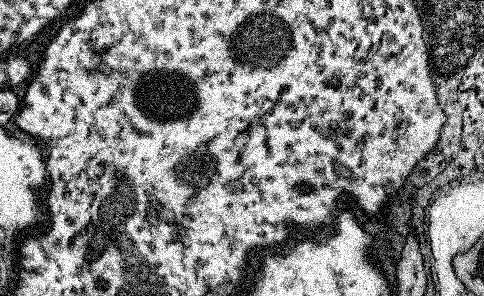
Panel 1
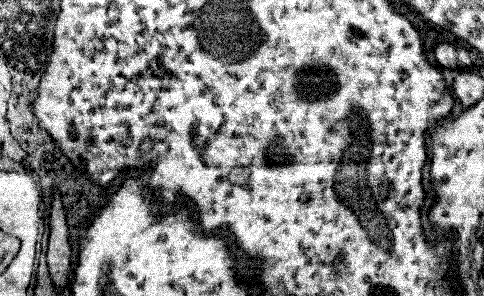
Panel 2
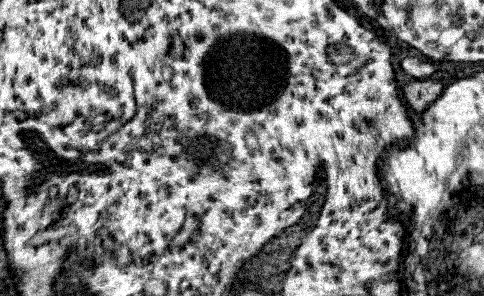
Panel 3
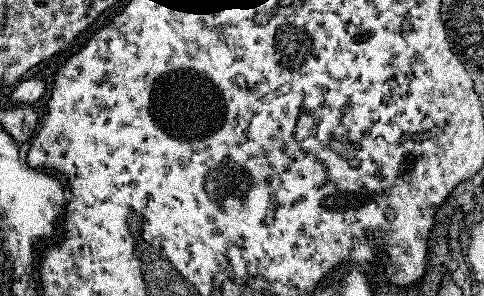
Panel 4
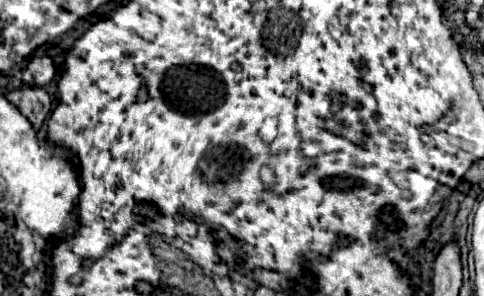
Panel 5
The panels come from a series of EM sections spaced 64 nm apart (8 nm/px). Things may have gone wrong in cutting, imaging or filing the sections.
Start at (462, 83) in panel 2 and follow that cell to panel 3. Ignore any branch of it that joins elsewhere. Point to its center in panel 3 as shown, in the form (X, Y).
(419, 92)

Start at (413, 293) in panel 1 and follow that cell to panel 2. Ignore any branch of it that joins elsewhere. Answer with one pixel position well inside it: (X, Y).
(58, 252)

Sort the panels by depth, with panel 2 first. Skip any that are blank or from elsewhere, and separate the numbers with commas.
2, 1, 5, 4, 3

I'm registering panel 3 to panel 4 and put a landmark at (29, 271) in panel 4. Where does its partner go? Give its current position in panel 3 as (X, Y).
(408, 253)

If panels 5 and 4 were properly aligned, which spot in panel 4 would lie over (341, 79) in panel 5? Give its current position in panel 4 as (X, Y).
(342, 99)

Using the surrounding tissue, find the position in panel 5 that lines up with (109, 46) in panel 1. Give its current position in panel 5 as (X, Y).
(142, 50)

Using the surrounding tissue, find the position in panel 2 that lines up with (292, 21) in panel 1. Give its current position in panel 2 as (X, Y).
(192, 6)

